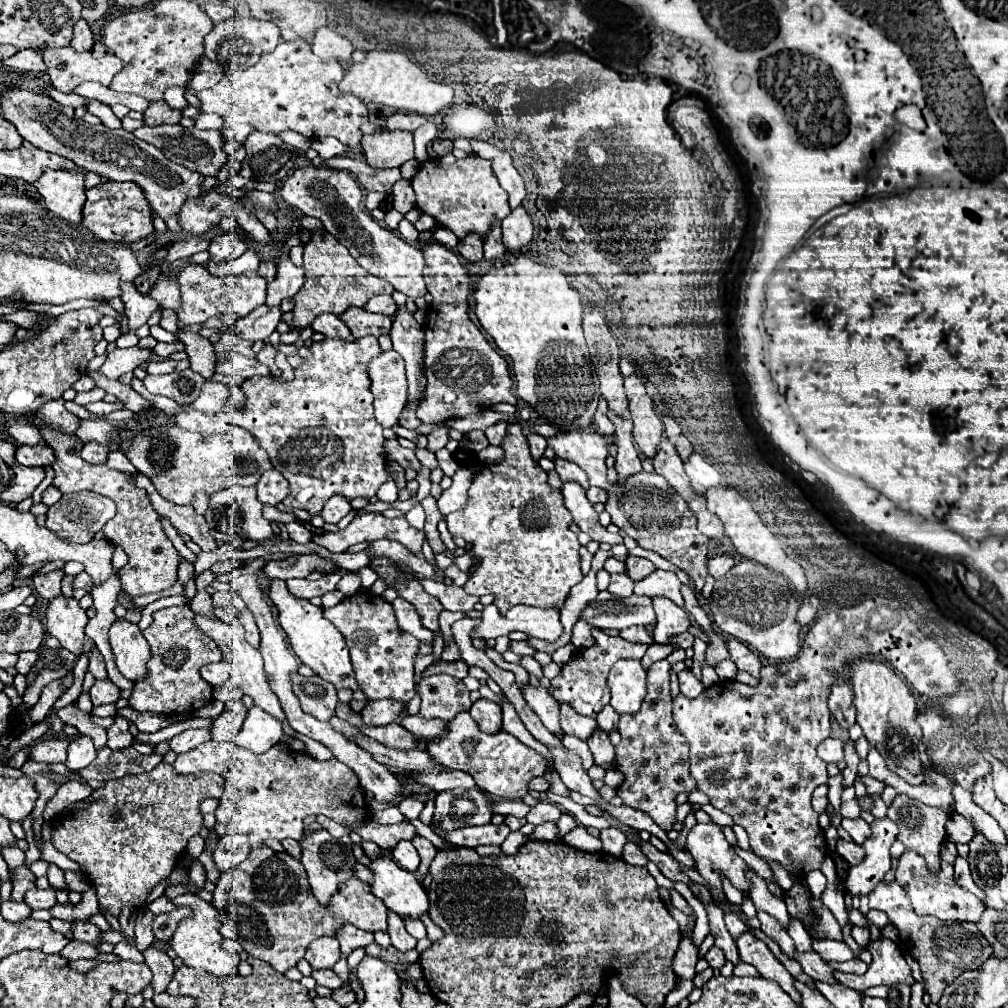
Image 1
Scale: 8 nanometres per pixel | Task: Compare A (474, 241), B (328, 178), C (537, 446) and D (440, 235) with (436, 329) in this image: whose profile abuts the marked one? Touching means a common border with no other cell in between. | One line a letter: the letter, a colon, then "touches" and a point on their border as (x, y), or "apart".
A: touches (458, 255)
B: touches (422, 270)
C: apart
D: touches (443, 245)

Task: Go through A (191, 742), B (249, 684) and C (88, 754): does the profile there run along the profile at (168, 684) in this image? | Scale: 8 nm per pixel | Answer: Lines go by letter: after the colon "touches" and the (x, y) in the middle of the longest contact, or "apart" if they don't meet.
A: apart
B: touches (206, 634)
C: apart

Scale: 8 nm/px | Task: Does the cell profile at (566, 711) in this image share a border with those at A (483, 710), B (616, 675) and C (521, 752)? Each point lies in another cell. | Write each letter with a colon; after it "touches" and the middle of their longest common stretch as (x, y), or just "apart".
A: apart
B: apart
C: apart

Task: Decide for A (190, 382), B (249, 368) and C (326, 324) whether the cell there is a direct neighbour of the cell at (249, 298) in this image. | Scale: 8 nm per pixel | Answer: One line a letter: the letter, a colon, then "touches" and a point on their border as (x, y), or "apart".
A: apart
B: apart
C: apart

